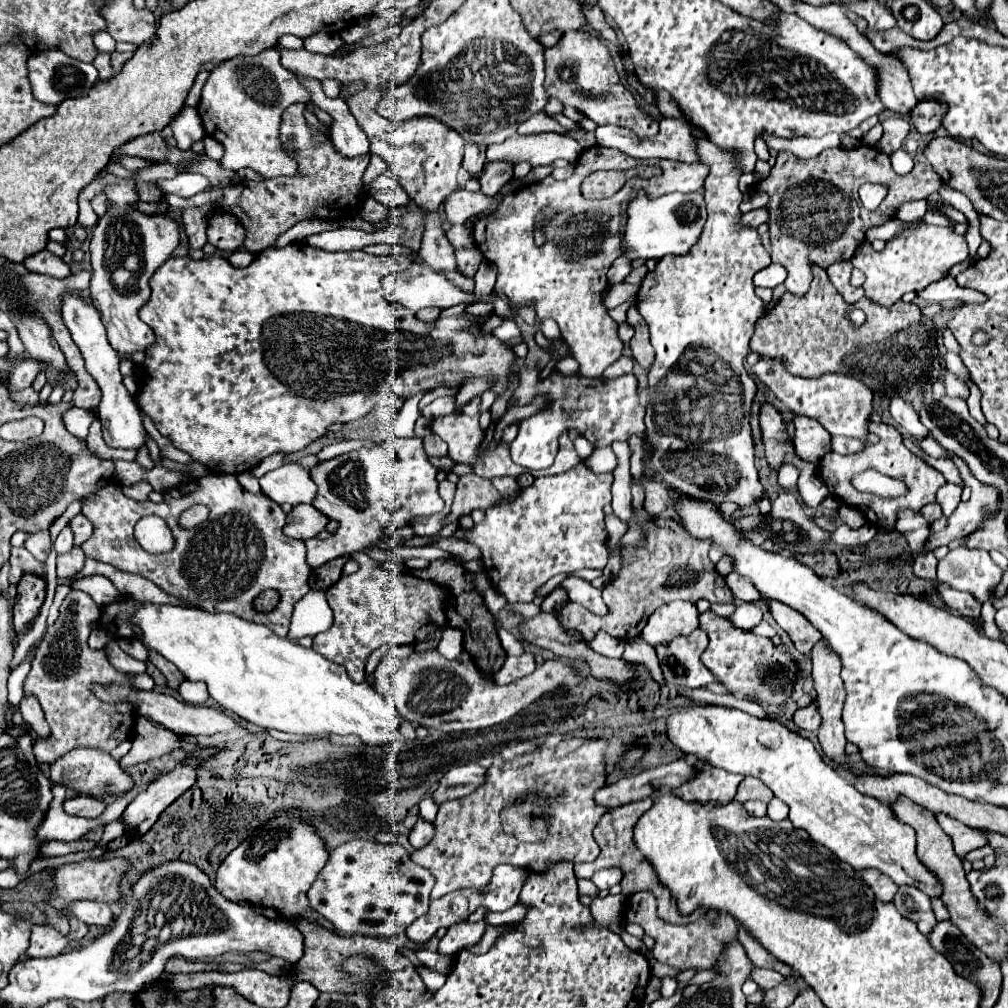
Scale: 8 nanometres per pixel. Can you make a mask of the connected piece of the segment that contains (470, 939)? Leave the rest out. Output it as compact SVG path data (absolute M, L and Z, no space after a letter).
M461 921L461 923L449 927L447 935L439 943L439 953L443 953L443 955L455 955L463 947L475 945L481 939L485 927L487 927L485 921L477 921L477 923Z

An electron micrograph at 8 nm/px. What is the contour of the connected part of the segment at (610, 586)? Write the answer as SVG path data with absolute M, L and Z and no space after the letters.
M659 515L653 517L643 527L645 541L637 547L625 545L621 551L621 571L605 585L605 603L609 615L597 617L587 609L573 609L573 603L567 603L559 611L563 627L579 631L587 641L593 641L595 633L605 629L617 639L635 639L641 635L647 617L655 607L671 603L675 599L699 601L707 599L711 603L733 603L731 589L725 583L725 577L717 573L715 565L709 559L709 539L691 537L677 517Z

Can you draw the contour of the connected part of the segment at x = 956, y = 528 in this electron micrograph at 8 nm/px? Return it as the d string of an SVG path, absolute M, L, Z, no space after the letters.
M952 454L951 457L953 463L959 467L961 477L971 489L971 499L967 503L959 503L959 507L949 517L947 529L931 533L927 537L923 547L925 551L935 551L941 545L949 545L951 541L965 537L969 531L975 531L977 523L981 523L981 519L985 519L985 515L993 511L993 507L997 507L997 491L993 491L993 487L981 487L981 483L977 483L977 479L969 475L969 467L961 463L961 458Z

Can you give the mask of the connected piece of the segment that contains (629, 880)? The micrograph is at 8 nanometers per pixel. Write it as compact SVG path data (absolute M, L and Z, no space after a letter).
M641 799L637 803L629 803L625 807L617 807L617 809L611 809L609 813L605 813L599 821L599 825L595 827L595 841L597 845L601 847L601 853L599 857L593 861L593 863L577 863L575 865L575 875L579 879L591 879L593 873L597 873L599 869L605 869L605 867L621 867L625 871L625 877L621 881L623 885L623 895L633 895L633 893L639 893L639 891L651 891L655 897L657 897L657 914L661 919L669 921L669 923L675 923L675 925L687 925L691 921L697 921L699 917L703 917L707 913L705 907L699 907L695 909L691 915L681 915L677 911L677 905L673 903L673 895L669 893L669 889L659 881L657 873L653 871L651 863L645 859L645 855L635 847L635 841L633 841L633 827L637 825L639 817L653 805L653 799Z

